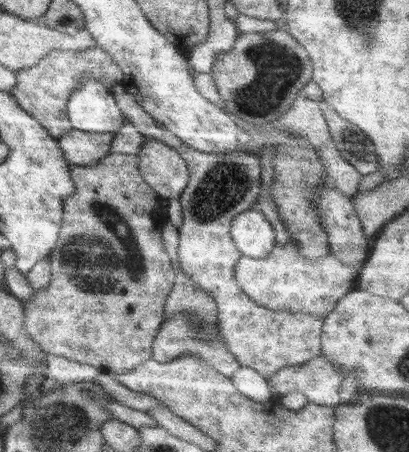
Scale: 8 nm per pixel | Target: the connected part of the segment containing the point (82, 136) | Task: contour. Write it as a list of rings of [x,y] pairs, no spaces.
[[[72,128],[62,134],[58,144],[68,162],[80,166],[94,166],[110,154],[115,132],[84,132]]]

